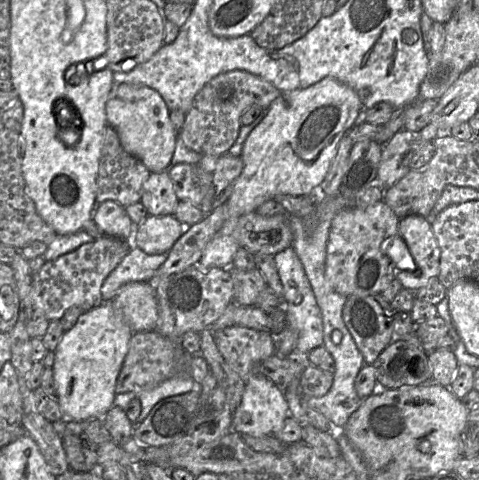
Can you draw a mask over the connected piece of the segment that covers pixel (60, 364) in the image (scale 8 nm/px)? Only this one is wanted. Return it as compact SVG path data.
M111 302L85 311L75 326L64 332L55 350L52 367L57 399L65 419L85 421L103 418L114 405L115 385L133 335Z

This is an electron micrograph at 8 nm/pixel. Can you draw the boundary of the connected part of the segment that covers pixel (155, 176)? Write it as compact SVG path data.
M167 171L150 173L143 184L140 203L147 215L174 215L179 199Z

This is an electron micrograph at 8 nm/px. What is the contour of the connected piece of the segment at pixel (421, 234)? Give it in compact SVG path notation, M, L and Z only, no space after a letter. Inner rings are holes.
M408 215L399 220L399 234L406 243L417 269L414 272L395 268L395 277L404 289L414 292L426 286L431 279L437 279L440 270L441 250L427 218L420 215Z

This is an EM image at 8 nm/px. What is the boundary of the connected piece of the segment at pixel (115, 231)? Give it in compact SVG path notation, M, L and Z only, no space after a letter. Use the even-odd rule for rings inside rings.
M106 200L96 206L92 220L105 236L131 239L135 225L131 222L123 206Z

